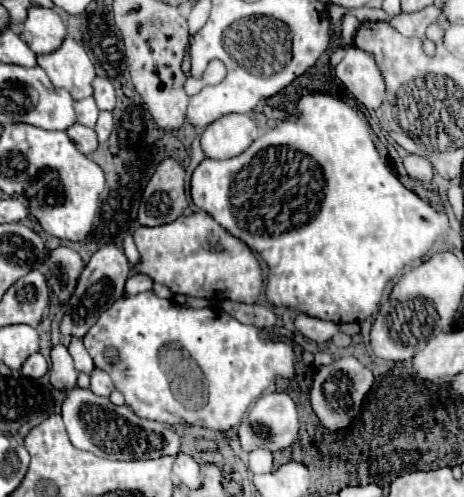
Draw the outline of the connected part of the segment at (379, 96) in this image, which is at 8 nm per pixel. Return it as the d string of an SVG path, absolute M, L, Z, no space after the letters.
M357 46L347 48L347 54L345 54L345 58L337 64L335 74L337 74L337 78L345 84L345 90L351 96L357 98L359 103L365 104L367 110L377 110L377 108L381 106L381 102L383 102L383 98L385 98L385 80L383 80L383 74L381 74L375 58L373 58L369 52L361 50L361 48L357 48Z

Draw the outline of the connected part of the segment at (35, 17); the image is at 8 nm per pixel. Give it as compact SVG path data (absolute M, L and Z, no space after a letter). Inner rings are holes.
M31 6L19 36L35 54L49 54L65 40L67 30L57 8Z

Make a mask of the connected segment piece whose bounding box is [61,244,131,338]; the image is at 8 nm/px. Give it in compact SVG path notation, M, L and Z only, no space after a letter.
M103 246L99 248L89 264L85 266L79 282L77 282L77 288L69 300L69 304L65 306L65 318L61 320L61 334L69 334L69 336L85 336L87 330L97 322L97 318L117 300L121 298L123 294L123 286L129 278L129 270L131 270L131 264L125 256L125 252L119 248L119 246Z

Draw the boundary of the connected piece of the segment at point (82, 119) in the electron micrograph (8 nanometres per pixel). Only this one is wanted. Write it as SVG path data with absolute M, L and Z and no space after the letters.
M93 96L83 98L83 100L77 100L75 102L75 114L77 114L77 122L79 124L83 124L83 126L95 126L99 108L97 108Z

